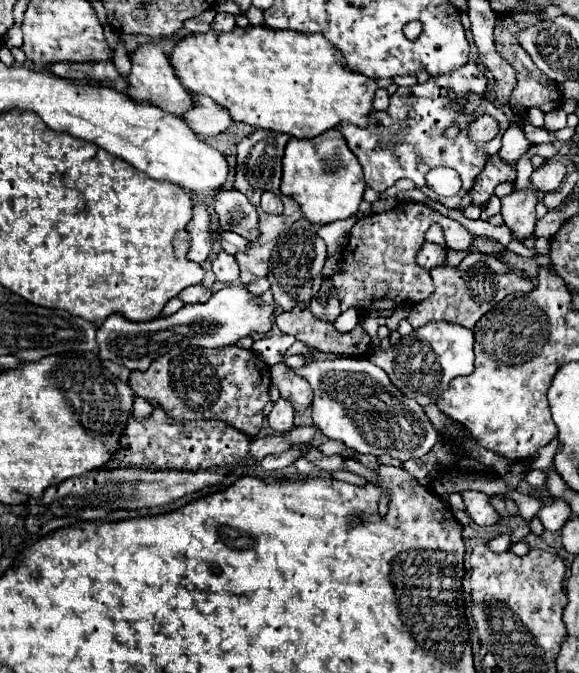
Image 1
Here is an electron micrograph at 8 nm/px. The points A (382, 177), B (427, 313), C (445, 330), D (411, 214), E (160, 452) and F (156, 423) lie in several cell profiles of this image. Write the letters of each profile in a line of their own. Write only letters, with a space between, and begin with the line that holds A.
A
B
C
D
E F

